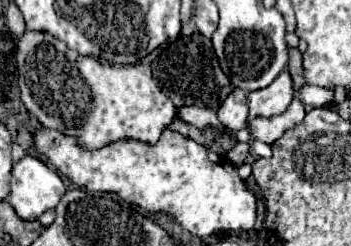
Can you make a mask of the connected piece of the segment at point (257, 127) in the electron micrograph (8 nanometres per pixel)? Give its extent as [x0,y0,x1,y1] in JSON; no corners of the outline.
[249,98,305,144]

